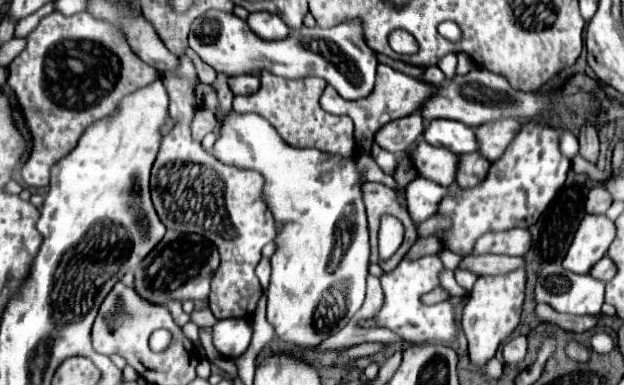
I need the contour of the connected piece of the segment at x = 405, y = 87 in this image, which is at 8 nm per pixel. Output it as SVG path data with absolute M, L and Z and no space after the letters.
M378 64L376 87L372 91L372 95L368 95L366 99L358 99L358 101L346 101L342 99L330 85L324 89L322 97L320 97L320 105L324 111L328 113L334 113L334 115L348 115L352 121L354 121L354 137L356 137L356 143L358 147L362 149L362 153L368 153L370 151L370 145L372 145L372 137L376 135L376 131L380 127L384 127L386 123L398 119L398 117L404 117L404 115L410 115L418 109L422 109L422 105L432 99L436 93L436 87L426 83L426 81L420 81L416 77L410 77L410 75L402 75L400 71L396 71L388 65Z

